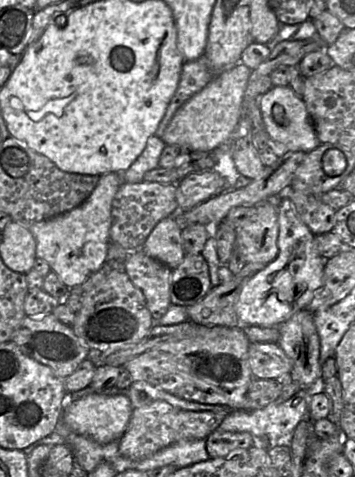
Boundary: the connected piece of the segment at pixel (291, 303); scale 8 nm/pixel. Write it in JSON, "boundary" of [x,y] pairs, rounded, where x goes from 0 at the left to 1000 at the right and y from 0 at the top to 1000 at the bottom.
{"boundary":[[[797,411],[780,436],[783,455],[783,530],[777,539],[746,556],[741,564],[693,585],[676,600],[662,637],[670,671],[685,681],[730,686],[786,686],[828,656],[859,648],[873,637],[890,610],[910,597],[910,564],[915,545],[899,532],[887,512],[885,493],[839,451],[828,428]]]}

